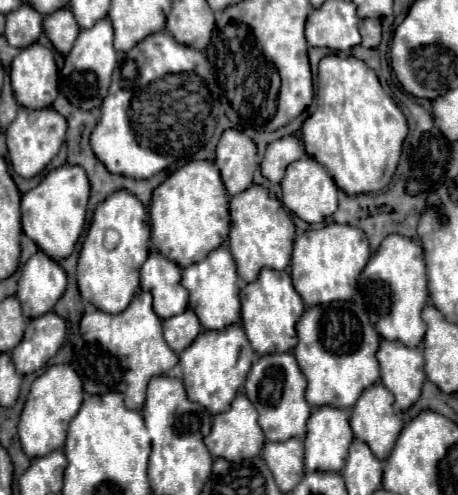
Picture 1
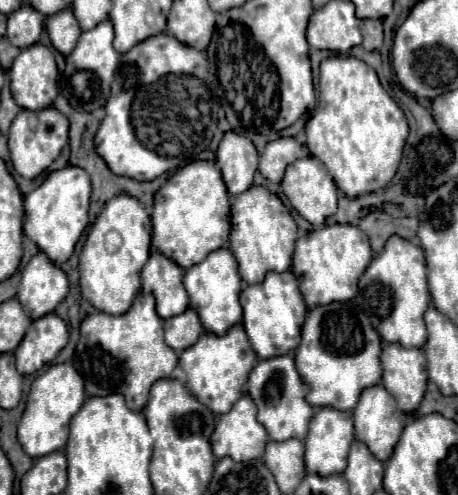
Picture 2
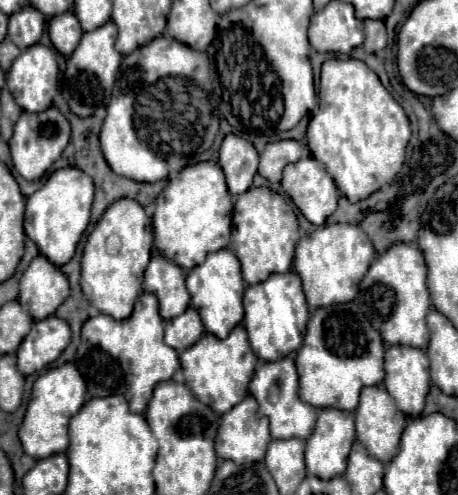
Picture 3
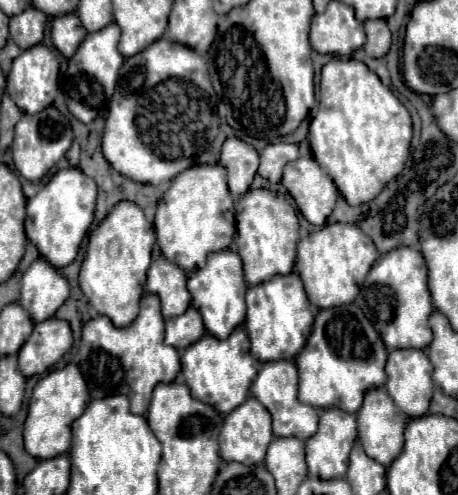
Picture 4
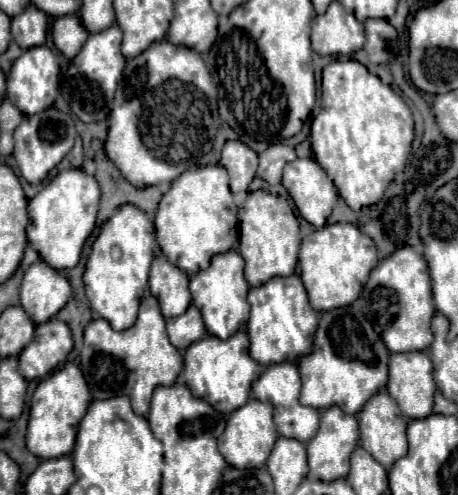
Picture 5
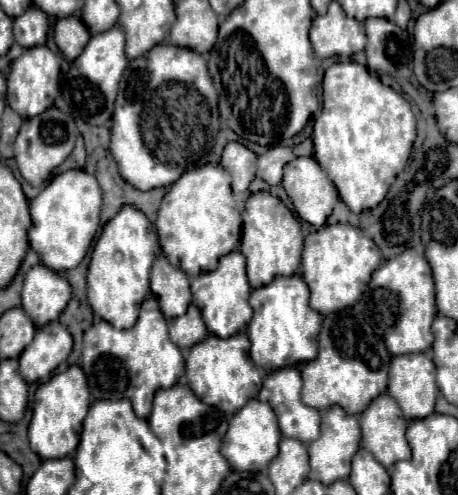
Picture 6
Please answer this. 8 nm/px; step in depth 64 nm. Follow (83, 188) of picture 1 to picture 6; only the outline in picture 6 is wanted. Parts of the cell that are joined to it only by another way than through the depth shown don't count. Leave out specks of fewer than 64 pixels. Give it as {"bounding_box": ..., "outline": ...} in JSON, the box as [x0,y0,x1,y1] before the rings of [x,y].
{"bounding_box":[28,170,102,272],"outline":[[[66,170],[58,174],[34,200],[30,200],[32,228],[28,230],[30,248],[38,252],[40,260],[54,272],[76,268],[100,226],[102,192],[96,178],[84,170]]]}

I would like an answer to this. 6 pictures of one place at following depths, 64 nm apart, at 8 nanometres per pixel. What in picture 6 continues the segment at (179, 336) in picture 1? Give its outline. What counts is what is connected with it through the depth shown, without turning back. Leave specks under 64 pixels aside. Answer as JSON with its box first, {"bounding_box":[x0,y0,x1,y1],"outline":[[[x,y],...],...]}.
{"bounding_box":[170,304,208,348],"outline":[[[190,304],[188,312],[184,316],[178,316],[170,322],[170,340],[178,348],[192,348],[192,344],[198,344],[208,334],[204,320],[200,316],[200,310]]]}

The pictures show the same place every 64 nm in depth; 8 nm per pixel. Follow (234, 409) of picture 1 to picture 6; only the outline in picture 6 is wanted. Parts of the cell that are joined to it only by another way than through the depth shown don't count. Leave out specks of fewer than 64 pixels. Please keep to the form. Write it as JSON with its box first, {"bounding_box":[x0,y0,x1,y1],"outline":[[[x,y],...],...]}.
{"bounding_box":[222,398,282,472],"outline":[[[252,398],[244,408],[240,408],[232,416],[228,432],[222,440],[222,454],[226,456],[230,466],[238,472],[264,472],[272,462],[272,456],[276,456],[278,452],[280,438],[282,434],[280,434],[274,410],[266,402]]]}

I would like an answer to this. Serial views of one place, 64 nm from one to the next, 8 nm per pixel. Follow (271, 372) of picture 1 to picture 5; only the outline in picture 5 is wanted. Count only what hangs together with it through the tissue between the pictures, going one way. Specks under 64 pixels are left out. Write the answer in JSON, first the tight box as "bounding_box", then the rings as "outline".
{"bounding_box":[252,362,320,442],"outline":[[[282,362],[282,364],[272,364],[266,368],[266,372],[254,382],[252,386],[254,398],[262,400],[262,402],[270,402],[274,406],[274,422],[278,428],[280,436],[286,438],[296,438],[300,442],[308,442],[312,440],[312,436],[316,436],[316,428],[320,422],[320,414],[316,408],[310,406],[302,406],[298,402],[298,394],[300,394],[300,374],[296,364],[290,362]]]}

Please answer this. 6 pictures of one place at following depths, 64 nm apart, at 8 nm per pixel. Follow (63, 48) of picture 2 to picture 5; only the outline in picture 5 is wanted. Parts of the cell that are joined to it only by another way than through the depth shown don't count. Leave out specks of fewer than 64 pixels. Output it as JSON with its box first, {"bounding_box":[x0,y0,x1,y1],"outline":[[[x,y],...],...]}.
{"bounding_box":[52,14,88,60],"outline":[[[76,14],[62,16],[56,18],[52,26],[52,38],[56,48],[66,58],[72,60],[72,56],[76,56],[76,52],[80,52],[80,48],[84,46],[84,40],[88,38],[88,30],[84,28],[84,24],[80,24],[80,18]]]}

